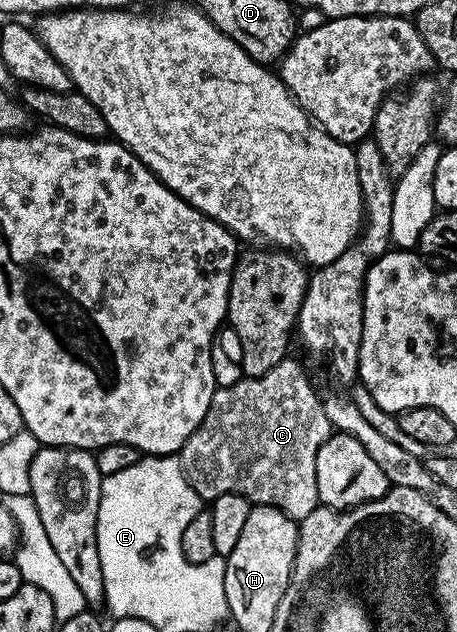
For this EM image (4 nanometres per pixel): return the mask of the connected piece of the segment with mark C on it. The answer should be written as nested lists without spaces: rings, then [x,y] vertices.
[[[286,359],[280,361],[275,367],[271,367],[271,371],[267,371],[267,375],[259,375],[258,377],[244,376],[239,383],[222,385],[215,390],[211,399],[211,407],[207,407],[207,415],[203,415],[203,423],[199,423],[199,427],[189,436],[187,443],[183,443],[179,454],[181,470],[187,479],[187,483],[196,491],[202,502],[212,503],[219,495],[234,493],[235,495],[243,495],[253,505],[275,507],[287,514],[292,521],[300,523],[304,517],[311,515],[311,511],[315,511],[319,507],[319,487],[317,486],[317,476],[315,475],[315,459],[319,455],[319,447],[323,447],[323,443],[333,432],[334,427],[327,419],[327,411],[323,411],[322,398],[320,396],[317,397],[312,383],[305,378],[300,367],[292,359]]]

